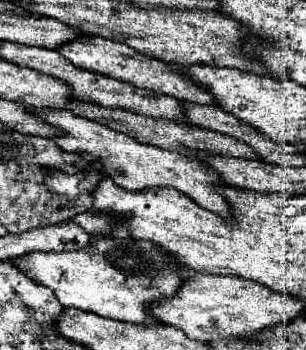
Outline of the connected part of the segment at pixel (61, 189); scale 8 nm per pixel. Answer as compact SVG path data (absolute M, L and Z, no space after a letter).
M58 172L58 174L50 174L46 178L46 186L48 186L50 192L64 194L64 196L68 196L72 200L72 198L78 198L78 182L80 180L82 180L80 172L74 174L74 176L68 176L68 174Z

